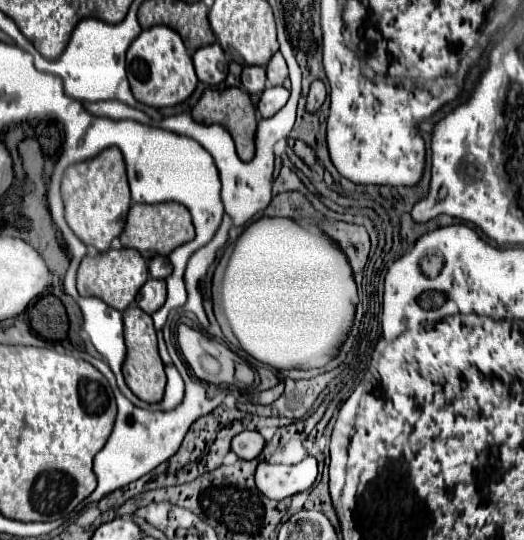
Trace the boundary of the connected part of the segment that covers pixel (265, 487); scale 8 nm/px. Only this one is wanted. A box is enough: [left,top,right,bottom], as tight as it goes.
[256,457,316,501]

